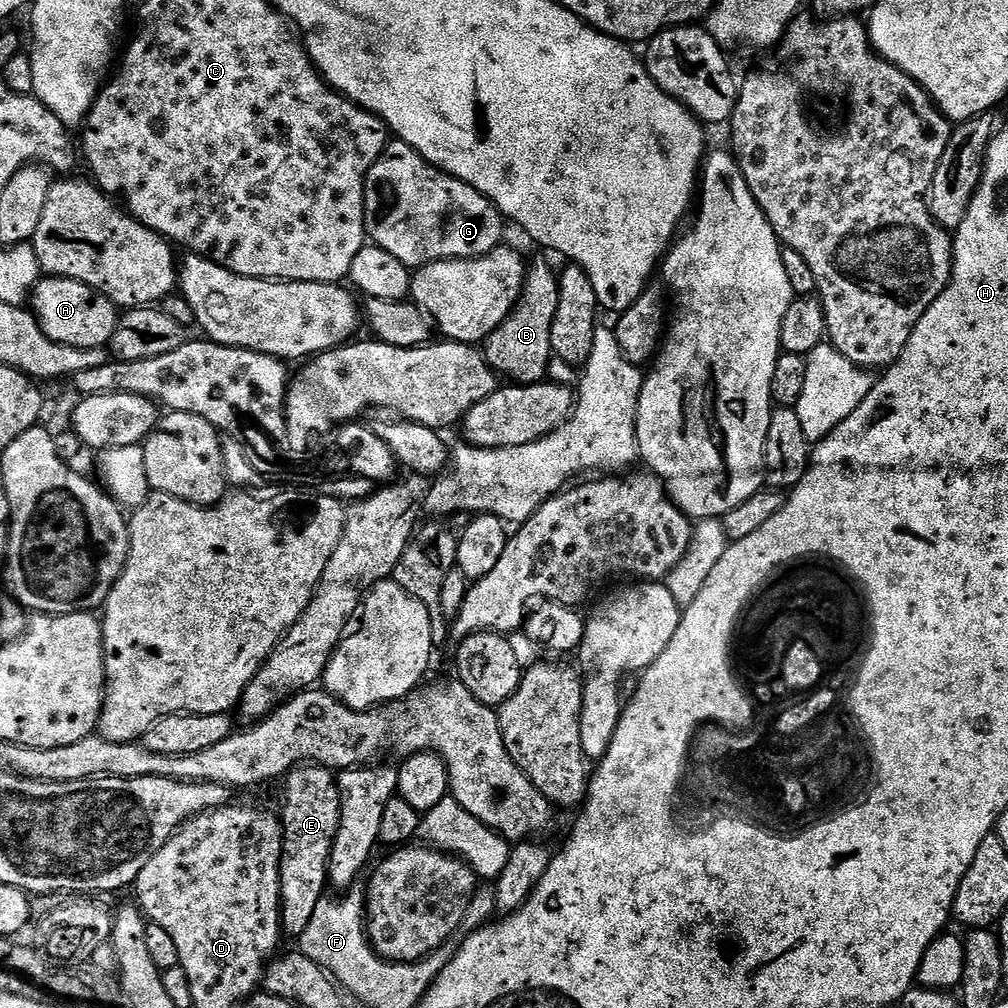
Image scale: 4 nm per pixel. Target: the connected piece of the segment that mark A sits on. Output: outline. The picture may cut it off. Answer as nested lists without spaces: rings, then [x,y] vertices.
[[[45,275],[39,279],[30,295],[30,308],[40,328],[50,339],[79,348],[104,348],[111,345],[116,323],[121,317],[110,298],[65,276]]]

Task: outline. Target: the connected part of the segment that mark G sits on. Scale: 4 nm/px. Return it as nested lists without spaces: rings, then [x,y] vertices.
[[[389,143],[388,148],[374,162],[364,183],[364,230],[373,245],[398,258],[409,270],[435,260],[457,260],[490,254],[501,247],[506,221],[492,203],[474,186],[427,164],[408,144]]]

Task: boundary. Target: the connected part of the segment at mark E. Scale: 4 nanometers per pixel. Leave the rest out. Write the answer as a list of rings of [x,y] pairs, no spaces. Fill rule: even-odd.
[[[305,764],[299,768],[293,768],[288,773],[284,784],[284,809],[279,809],[278,815],[280,823],[284,826],[284,849],[280,859],[280,926],[285,937],[292,936],[298,938],[310,926],[310,918],[314,918],[314,910],[318,910],[318,902],[325,899],[324,888],[329,887],[328,882],[328,863],[330,862],[330,850],[334,846],[334,834],[338,834],[338,822],[340,821],[340,791],[336,785],[336,776],[333,769],[324,768],[321,764]]]

